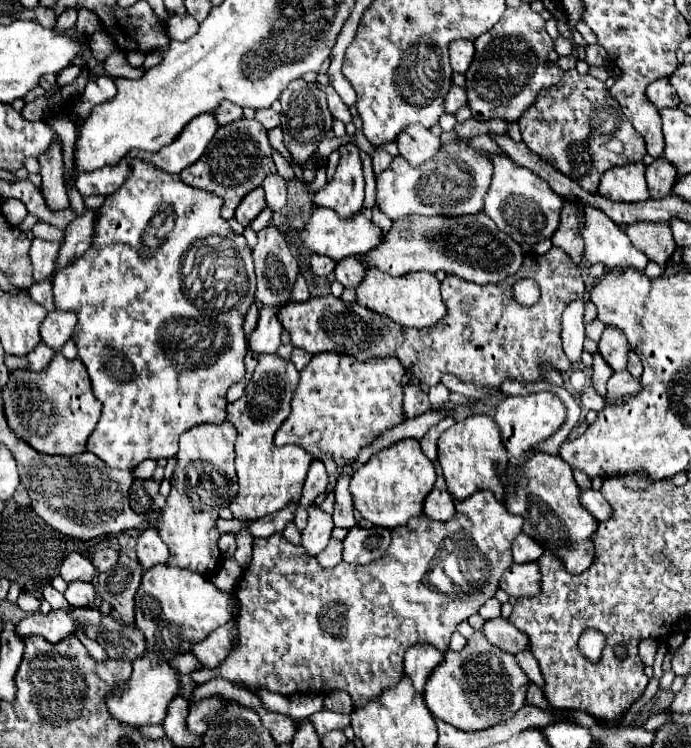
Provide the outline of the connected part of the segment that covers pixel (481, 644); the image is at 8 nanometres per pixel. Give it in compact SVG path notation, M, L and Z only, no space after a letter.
M474 632L464 650L448 650L442 666L434 668L426 682L424 700L434 718L452 724L458 730L474 732L512 718L524 706L526 688L528 676L520 670L516 658L494 648L482 632Z

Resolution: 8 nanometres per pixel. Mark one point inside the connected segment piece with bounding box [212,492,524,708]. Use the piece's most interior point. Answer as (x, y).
(435, 575)

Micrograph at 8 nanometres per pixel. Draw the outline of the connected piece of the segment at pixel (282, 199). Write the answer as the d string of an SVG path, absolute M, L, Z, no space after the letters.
M270 174L262 182L262 188L266 190L266 202L272 212L278 212L286 204L286 180L280 174Z

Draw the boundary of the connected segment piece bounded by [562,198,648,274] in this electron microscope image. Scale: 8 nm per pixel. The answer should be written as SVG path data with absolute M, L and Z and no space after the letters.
M562 198L562 200L564 200L564 204L572 204L572 206L580 208L584 214L584 224L578 228L578 236L584 242L582 262L588 262L590 266L602 264L604 272L618 272L618 274L624 274L630 268L634 268L636 272L642 272L646 268L648 256L644 256L644 252L634 248L634 244L630 242L626 232L614 220L610 220L602 210L598 210L590 204L584 204L580 198Z

